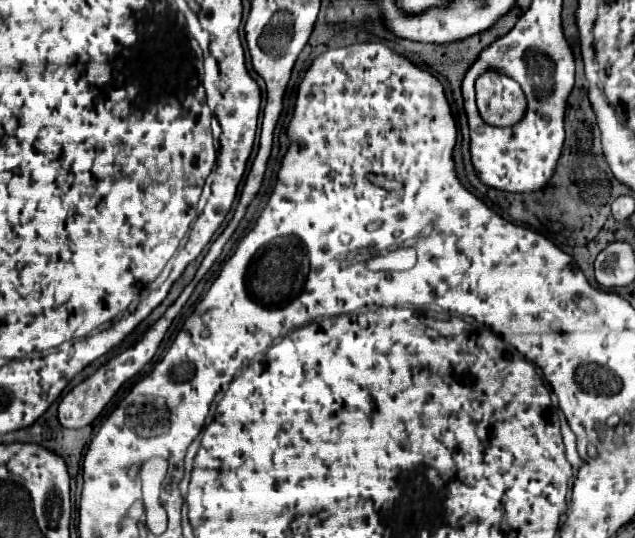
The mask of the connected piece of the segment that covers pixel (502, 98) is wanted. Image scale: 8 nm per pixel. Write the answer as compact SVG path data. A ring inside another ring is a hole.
M487 70L475 80L477 108L481 118L491 126L511 126L523 118L527 108L521 86L495 70Z

